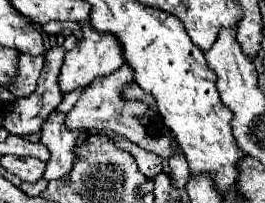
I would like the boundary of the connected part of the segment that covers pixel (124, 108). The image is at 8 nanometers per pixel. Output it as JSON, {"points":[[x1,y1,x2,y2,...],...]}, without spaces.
{"points":[[122,65,110,77,96,79,88,89,82,91,82,95,76,101,76,105,72,107,72,111,66,113,66,117,68,117,68,129,80,129,80,131,114,131,118,135,124,135,126,139,130,139,138,147,156,153,162,161,168,161,176,153,174,145,172,145,172,142,176,138,174,134,170,134,169,136,161,135,157,138,151,138,146,135,142,119,140,119,144,115,144,111,146,111,146,105,122,99,122,89,128,83,132,83,132,81,134,81,134,73,132,73,132,69,128,65]]}

